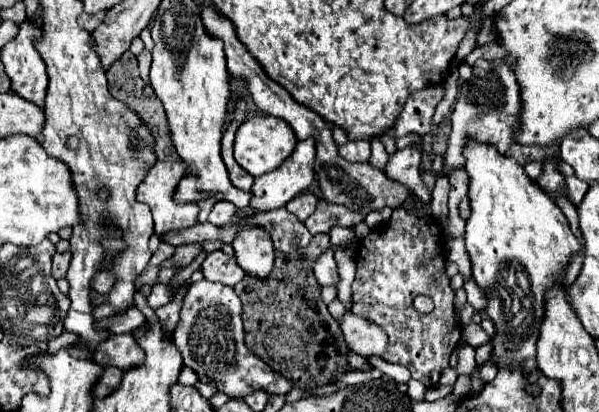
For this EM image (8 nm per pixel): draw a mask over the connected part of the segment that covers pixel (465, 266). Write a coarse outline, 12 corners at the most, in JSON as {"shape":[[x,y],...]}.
{"shape":[[464,237],[446,243],[446,259],[454,261],[464,277],[472,277]]}

